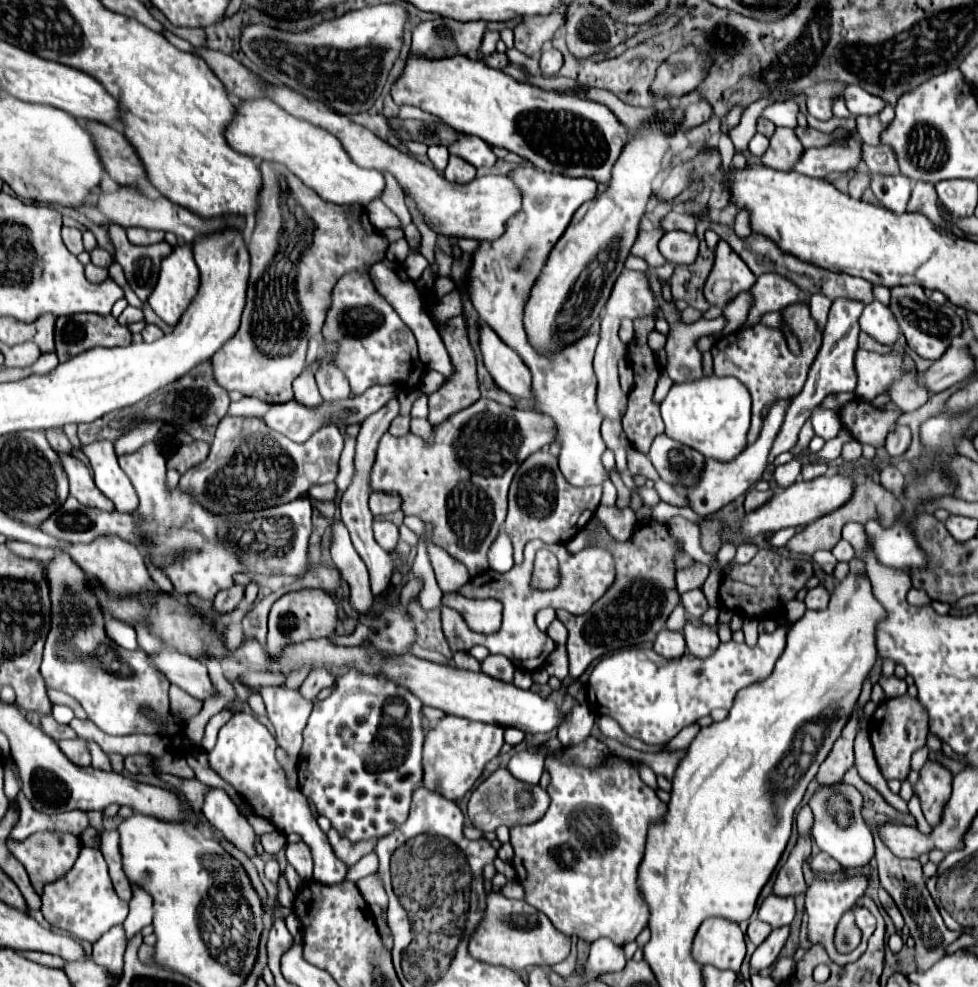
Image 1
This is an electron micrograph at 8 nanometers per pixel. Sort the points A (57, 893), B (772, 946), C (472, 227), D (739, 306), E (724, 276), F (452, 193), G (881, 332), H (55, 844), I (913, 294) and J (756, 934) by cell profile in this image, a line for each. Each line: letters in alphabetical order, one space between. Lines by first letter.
A
B
C F
D
E
G
H
I
J

